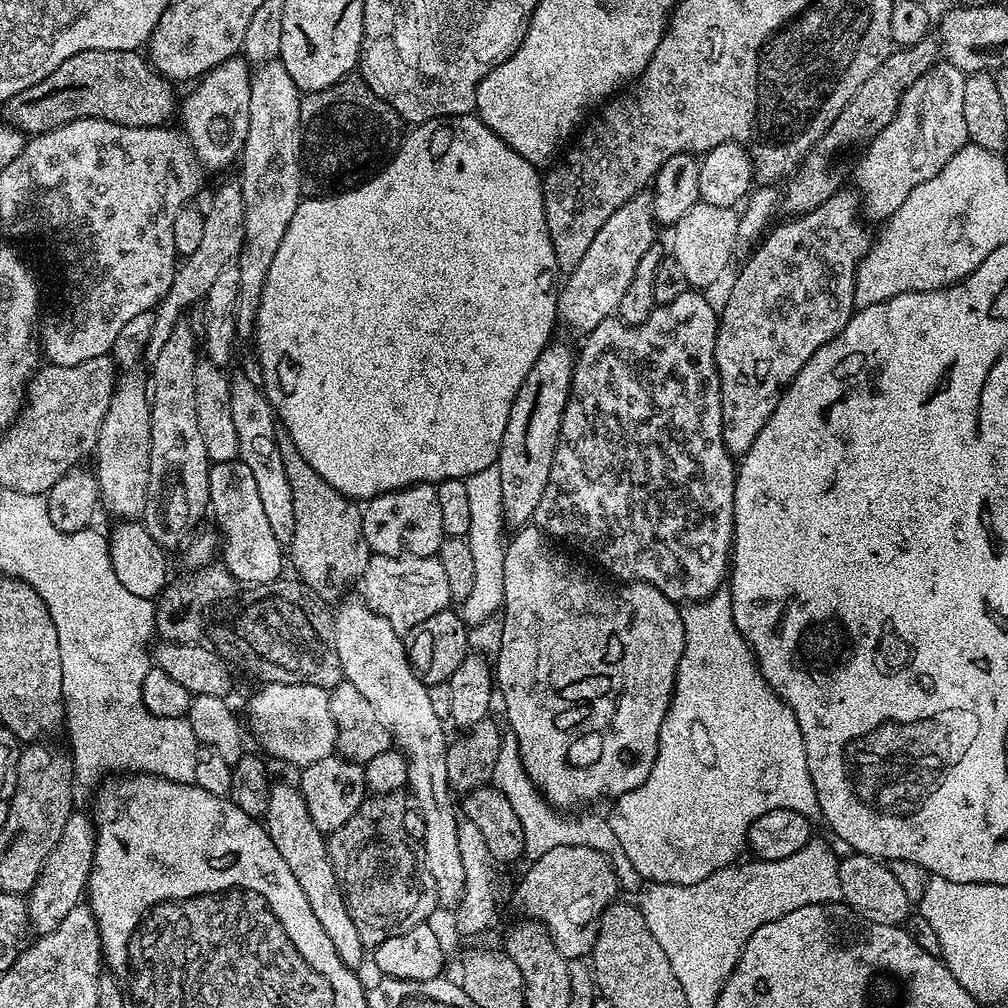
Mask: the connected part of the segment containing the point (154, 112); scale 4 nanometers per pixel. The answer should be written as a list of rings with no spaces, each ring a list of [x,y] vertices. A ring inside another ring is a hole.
[[[82,50],[74,58],[66,58],[58,70],[54,70],[42,82],[14,94],[14,98],[3,101],[3,119],[19,132],[25,134],[43,134],[63,124],[75,120],[94,118],[109,120],[111,124],[127,128],[158,128],[169,123],[177,115],[178,96],[172,93],[173,85],[165,76],[161,76],[147,59],[140,57],[139,51],[126,50]]]

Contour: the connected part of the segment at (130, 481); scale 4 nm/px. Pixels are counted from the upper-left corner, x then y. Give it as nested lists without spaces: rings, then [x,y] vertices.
[[[121,371],[116,378],[106,418],[98,430],[94,453],[94,471],[100,487],[103,507],[108,507],[116,518],[140,518],[144,514],[144,499],[150,482],[150,384],[140,372]]]

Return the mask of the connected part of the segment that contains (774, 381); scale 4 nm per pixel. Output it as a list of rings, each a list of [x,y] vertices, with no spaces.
[[[847,190],[838,191],[830,198],[826,198],[826,202],[822,206],[818,206],[801,216],[785,219],[785,221],[785,224],[778,225],[772,233],[769,231],[751,249],[750,255],[752,257],[741,266],[740,273],[737,274],[736,281],[733,282],[732,289],[728,292],[728,301],[725,302],[724,309],[721,307],[718,312],[714,358],[716,359],[716,369],[720,379],[720,393],[722,394],[724,444],[728,447],[728,453],[734,458],[746,455],[750,450],[750,446],[754,446],[754,438],[758,438],[758,434],[762,430],[762,426],[766,426],[770,414],[774,414],[778,402],[784,396],[785,388],[802,370],[802,366],[806,366],[806,362],[810,362],[812,355],[822,346],[826,346],[826,342],[833,340],[844,329],[846,322],[850,322],[853,312],[857,311],[856,271],[862,262],[862,258],[872,249],[873,233],[868,233],[867,226],[869,227],[869,225],[862,219],[862,201],[859,195],[852,190],[849,190],[849,192]]]

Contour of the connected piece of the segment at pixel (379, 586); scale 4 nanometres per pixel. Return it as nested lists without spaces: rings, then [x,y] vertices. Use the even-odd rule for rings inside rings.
[[[369,555],[362,577],[362,599],[394,630],[406,634],[418,622],[426,622],[430,614],[438,614],[449,607],[452,595],[442,571],[442,562],[436,556],[377,556]]]

